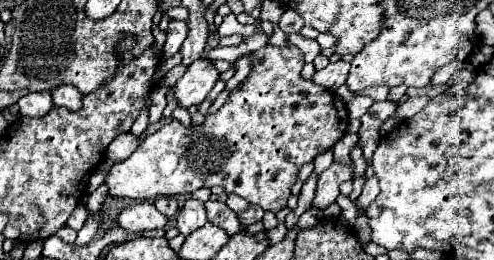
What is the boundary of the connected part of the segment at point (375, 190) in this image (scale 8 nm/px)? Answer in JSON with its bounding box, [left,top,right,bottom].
[358,178,380,208]

